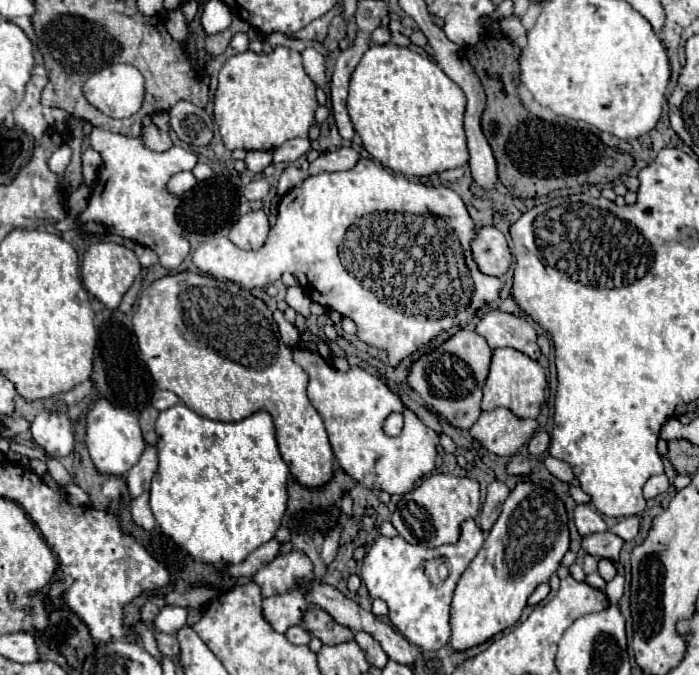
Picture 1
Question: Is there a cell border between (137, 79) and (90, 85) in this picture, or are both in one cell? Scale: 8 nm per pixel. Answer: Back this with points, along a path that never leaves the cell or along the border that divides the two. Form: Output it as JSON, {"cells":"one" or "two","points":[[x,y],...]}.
{"cells":"one","points":[[113,80]]}

